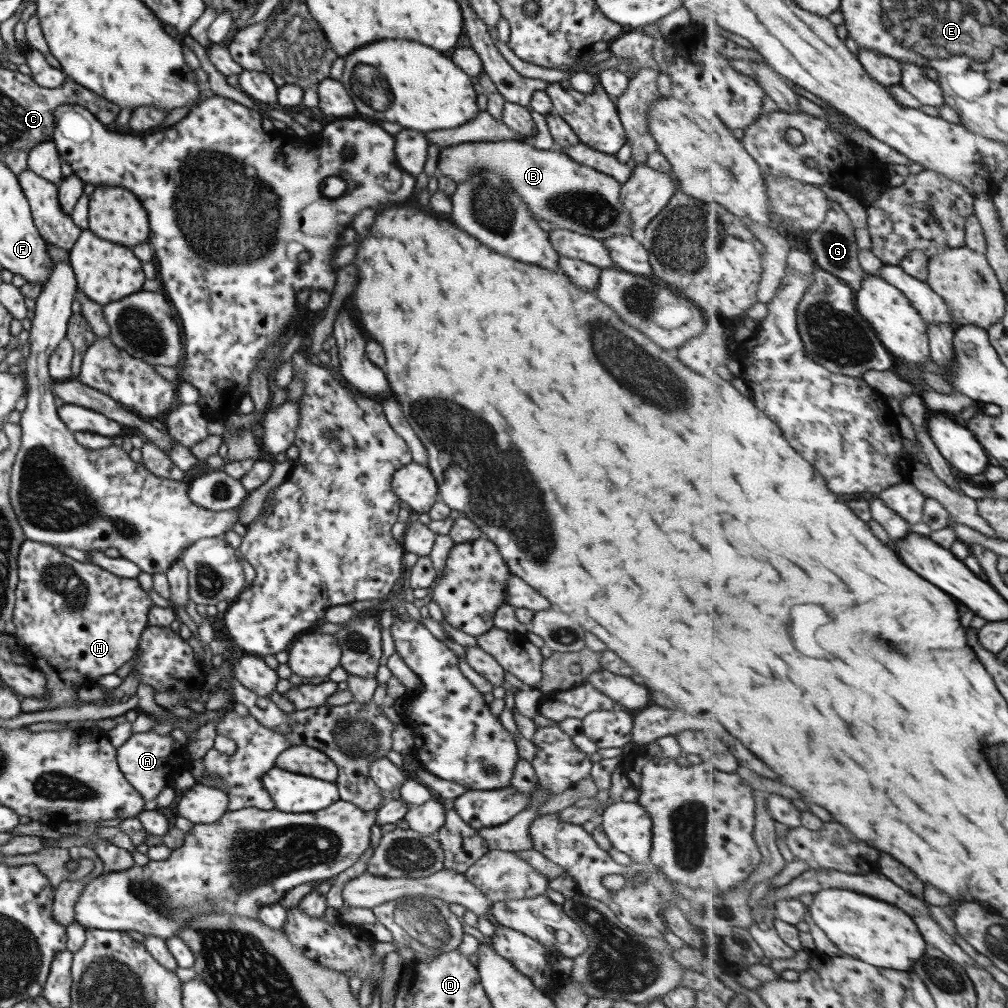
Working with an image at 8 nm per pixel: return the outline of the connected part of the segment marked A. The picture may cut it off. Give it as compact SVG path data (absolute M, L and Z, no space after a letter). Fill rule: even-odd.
M142 732L131 735L116 751L116 762L124 773L126 780L144 797L144 800L156 800L158 794L171 784L170 779L178 775L186 767L176 766L177 756L182 749L173 746L172 732L160 736L156 732Z

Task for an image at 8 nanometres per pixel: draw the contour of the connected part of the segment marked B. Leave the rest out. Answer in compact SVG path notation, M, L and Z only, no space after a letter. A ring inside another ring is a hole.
M519 141L470 142L442 147L438 168L442 176L448 176L456 184L466 181L476 169L488 169L498 173L498 177L509 182L513 193L519 196L534 217L546 220L555 228L566 229L598 240L606 240L612 236L630 236L630 213L624 209L621 200L622 184L614 177L598 172L598 170L577 164L562 151L555 149L537 150Z

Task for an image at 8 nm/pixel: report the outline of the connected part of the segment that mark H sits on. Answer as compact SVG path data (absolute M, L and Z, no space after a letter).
M24 539L24 542L20 545L18 555L18 576L19 581L15 590L15 608L13 610L13 622L14 625L16 625L16 633L14 636L24 642L25 654L30 659L30 665L40 671L41 674L44 674L47 681L47 693L45 698L38 700L26 697L21 702L22 712L27 713L46 710L45 707L49 705L58 706L57 708L60 708L66 706L66 703L72 704L72 701L78 698L77 692L81 687L84 687L89 683L94 684L98 677L115 673L136 655L139 648L140 636L149 626L148 612L152 604L148 593L140 586L137 578L129 579L116 576L94 563L84 564L84 562L74 560L73 558L64 555L61 550L55 546L28 539Z

